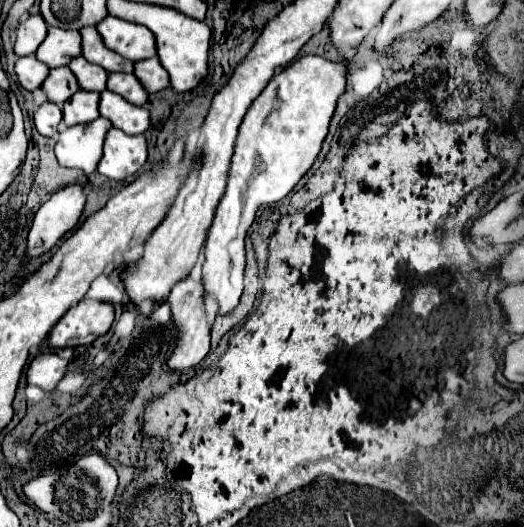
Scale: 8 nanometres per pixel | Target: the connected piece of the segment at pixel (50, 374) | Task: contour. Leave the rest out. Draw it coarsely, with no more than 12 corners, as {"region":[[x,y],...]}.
{"region":[[57,353],[37,355],[27,383],[53,391],[63,379],[67,359]]}

